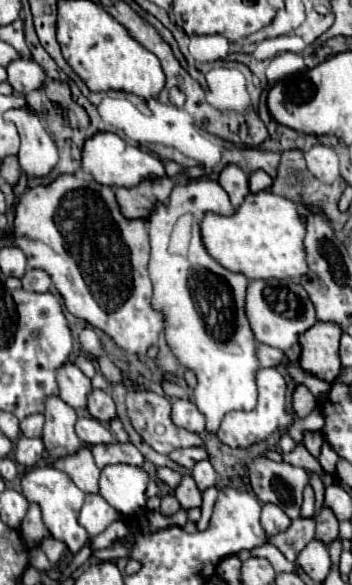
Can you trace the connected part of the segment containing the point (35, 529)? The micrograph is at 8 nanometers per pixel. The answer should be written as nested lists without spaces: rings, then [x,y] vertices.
[[[35,502],[29,504],[29,510],[21,522],[21,536],[29,548],[35,548],[37,540],[49,536],[49,530],[45,528],[45,524],[41,520],[41,510]]]

